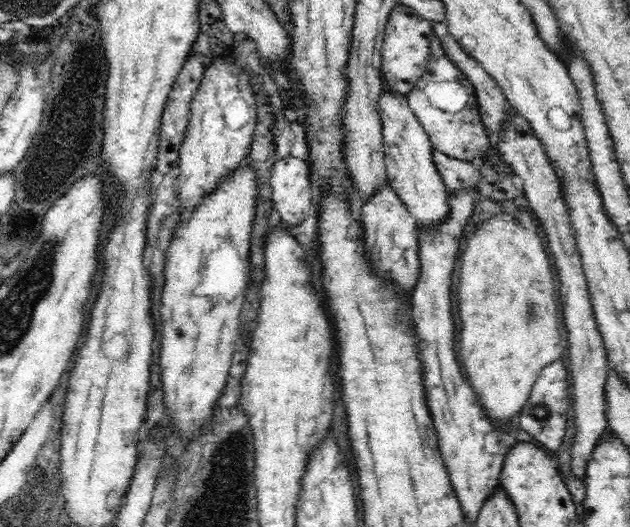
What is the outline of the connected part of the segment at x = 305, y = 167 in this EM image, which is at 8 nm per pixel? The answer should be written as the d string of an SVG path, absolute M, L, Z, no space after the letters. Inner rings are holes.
M292 155L281 157L271 168L269 182L281 219L291 228L298 226L313 204L309 164Z

